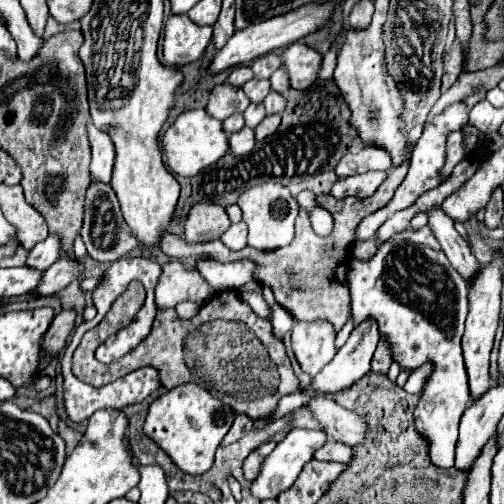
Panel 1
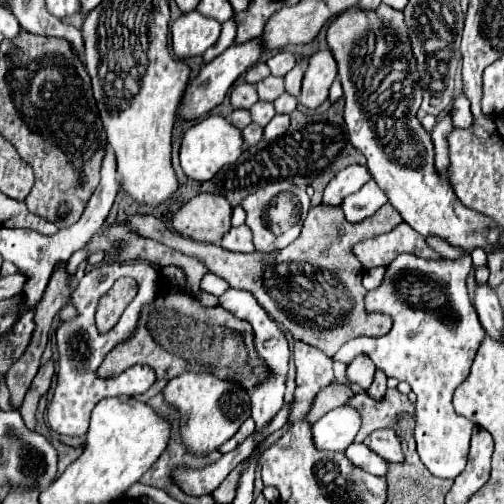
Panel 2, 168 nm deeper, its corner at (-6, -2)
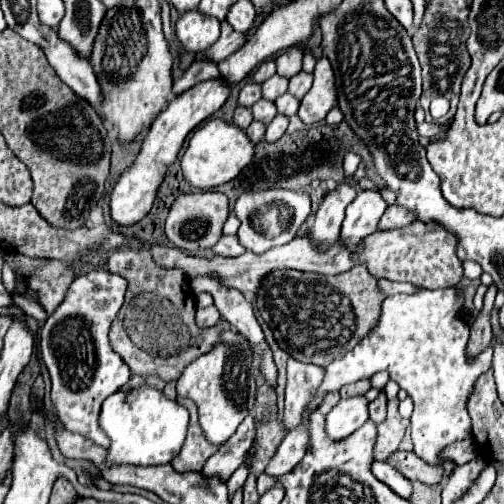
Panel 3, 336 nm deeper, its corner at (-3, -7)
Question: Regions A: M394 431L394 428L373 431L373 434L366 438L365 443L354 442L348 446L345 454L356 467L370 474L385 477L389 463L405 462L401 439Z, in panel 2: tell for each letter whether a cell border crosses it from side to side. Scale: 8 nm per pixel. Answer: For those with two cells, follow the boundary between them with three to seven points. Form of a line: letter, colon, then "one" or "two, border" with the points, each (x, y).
A: two, border (364, 444), (377, 452), (389, 462)

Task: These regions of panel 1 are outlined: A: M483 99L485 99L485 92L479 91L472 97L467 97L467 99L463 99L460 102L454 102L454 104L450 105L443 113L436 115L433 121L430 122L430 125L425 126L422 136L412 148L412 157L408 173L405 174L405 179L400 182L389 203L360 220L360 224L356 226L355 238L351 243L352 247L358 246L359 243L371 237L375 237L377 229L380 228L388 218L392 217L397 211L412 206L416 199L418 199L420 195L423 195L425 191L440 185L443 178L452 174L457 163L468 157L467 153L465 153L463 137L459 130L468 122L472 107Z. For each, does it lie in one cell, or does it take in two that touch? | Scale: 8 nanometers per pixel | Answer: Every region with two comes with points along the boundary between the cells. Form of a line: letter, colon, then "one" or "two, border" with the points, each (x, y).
A: two, border (458, 131), (453, 130), (445, 139), (444, 160), (438, 170), (438, 174), (442, 178)

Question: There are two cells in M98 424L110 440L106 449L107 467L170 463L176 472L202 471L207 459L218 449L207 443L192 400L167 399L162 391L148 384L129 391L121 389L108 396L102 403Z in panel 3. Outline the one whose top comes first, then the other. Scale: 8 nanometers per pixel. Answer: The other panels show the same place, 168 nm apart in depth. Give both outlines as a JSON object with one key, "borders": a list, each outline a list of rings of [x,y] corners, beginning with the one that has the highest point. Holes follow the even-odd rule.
{"borders":[[[[148,384],[140,386],[139,388],[135,388],[133,390],[126,391],[121,389],[115,394],[111,394],[108,396],[106,400],[102,403],[98,424],[101,428],[102,432],[109,438],[110,444],[106,449],[106,466],[112,467],[112,465],[133,465],[133,466],[150,466],[150,465],[160,465],[160,464],[168,464],[171,463],[175,459],[175,456],[179,455],[181,451],[181,447],[183,447],[183,442],[185,441],[185,437],[187,435],[187,428],[189,422],[189,412],[184,408],[181,404],[177,403],[176,400],[167,399],[162,391],[152,387]]],[[[181,397],[176,402],[189,412],[189,422],[183,447],[170,464],[176,472],[202,471],[207,459],[217,452],[218,447],[207,443],[198,422],[198,411],[194,402]]]]}

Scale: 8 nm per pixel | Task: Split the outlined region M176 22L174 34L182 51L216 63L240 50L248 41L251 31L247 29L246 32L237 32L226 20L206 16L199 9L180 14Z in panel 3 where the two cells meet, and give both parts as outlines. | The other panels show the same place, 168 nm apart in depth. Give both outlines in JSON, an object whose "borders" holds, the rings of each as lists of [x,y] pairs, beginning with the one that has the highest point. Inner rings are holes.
{"borders":[[[[199,9],[180,14],[176,22],[174,34],[180,42],[182,51],[198,56],[219,39],[220,20],[206,16],[199,12]]],[[[222,20],[220,21],[219,39],[207,50],[200,52],[197,57],[199,59],[211,59],[216,63],[221,62],[246,44],[250,31],[247,29],[246,32],[237,32],[226,20]]]]}

